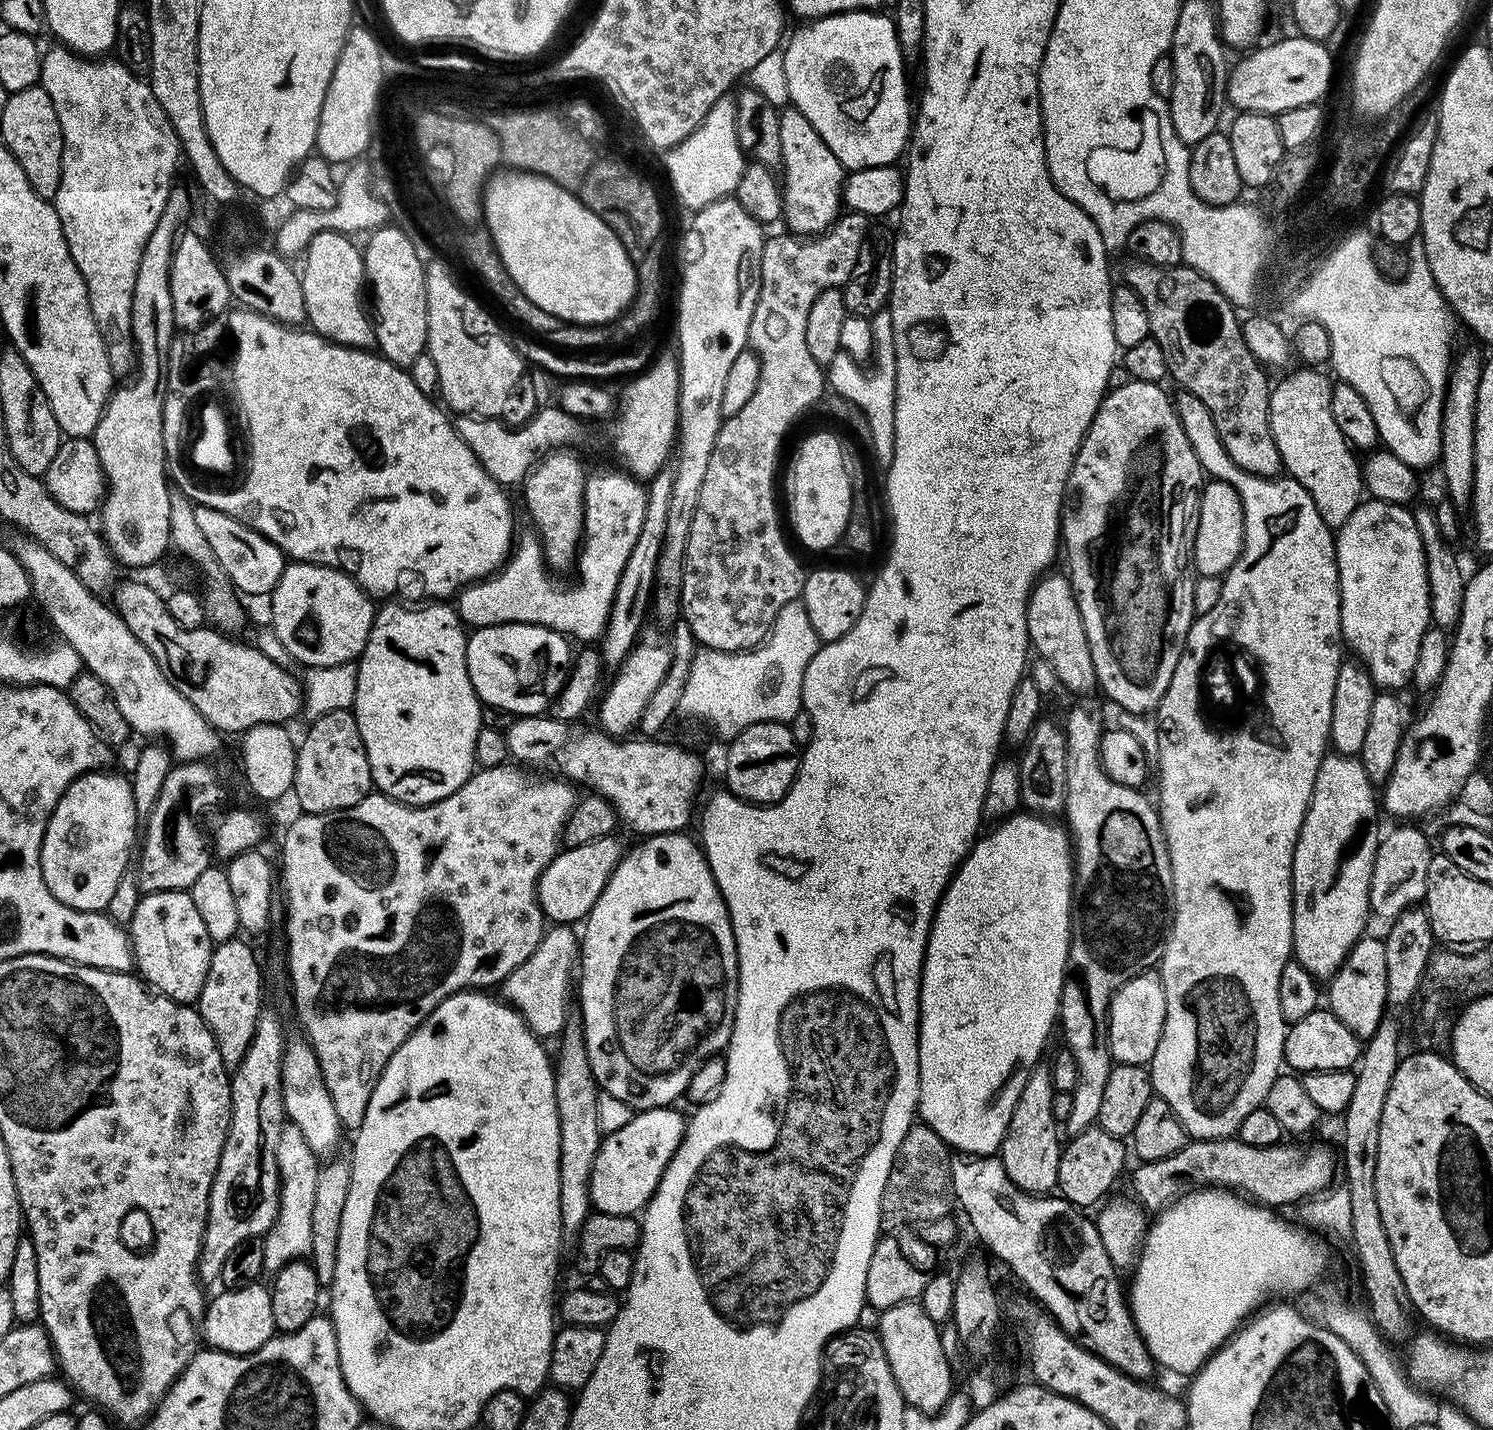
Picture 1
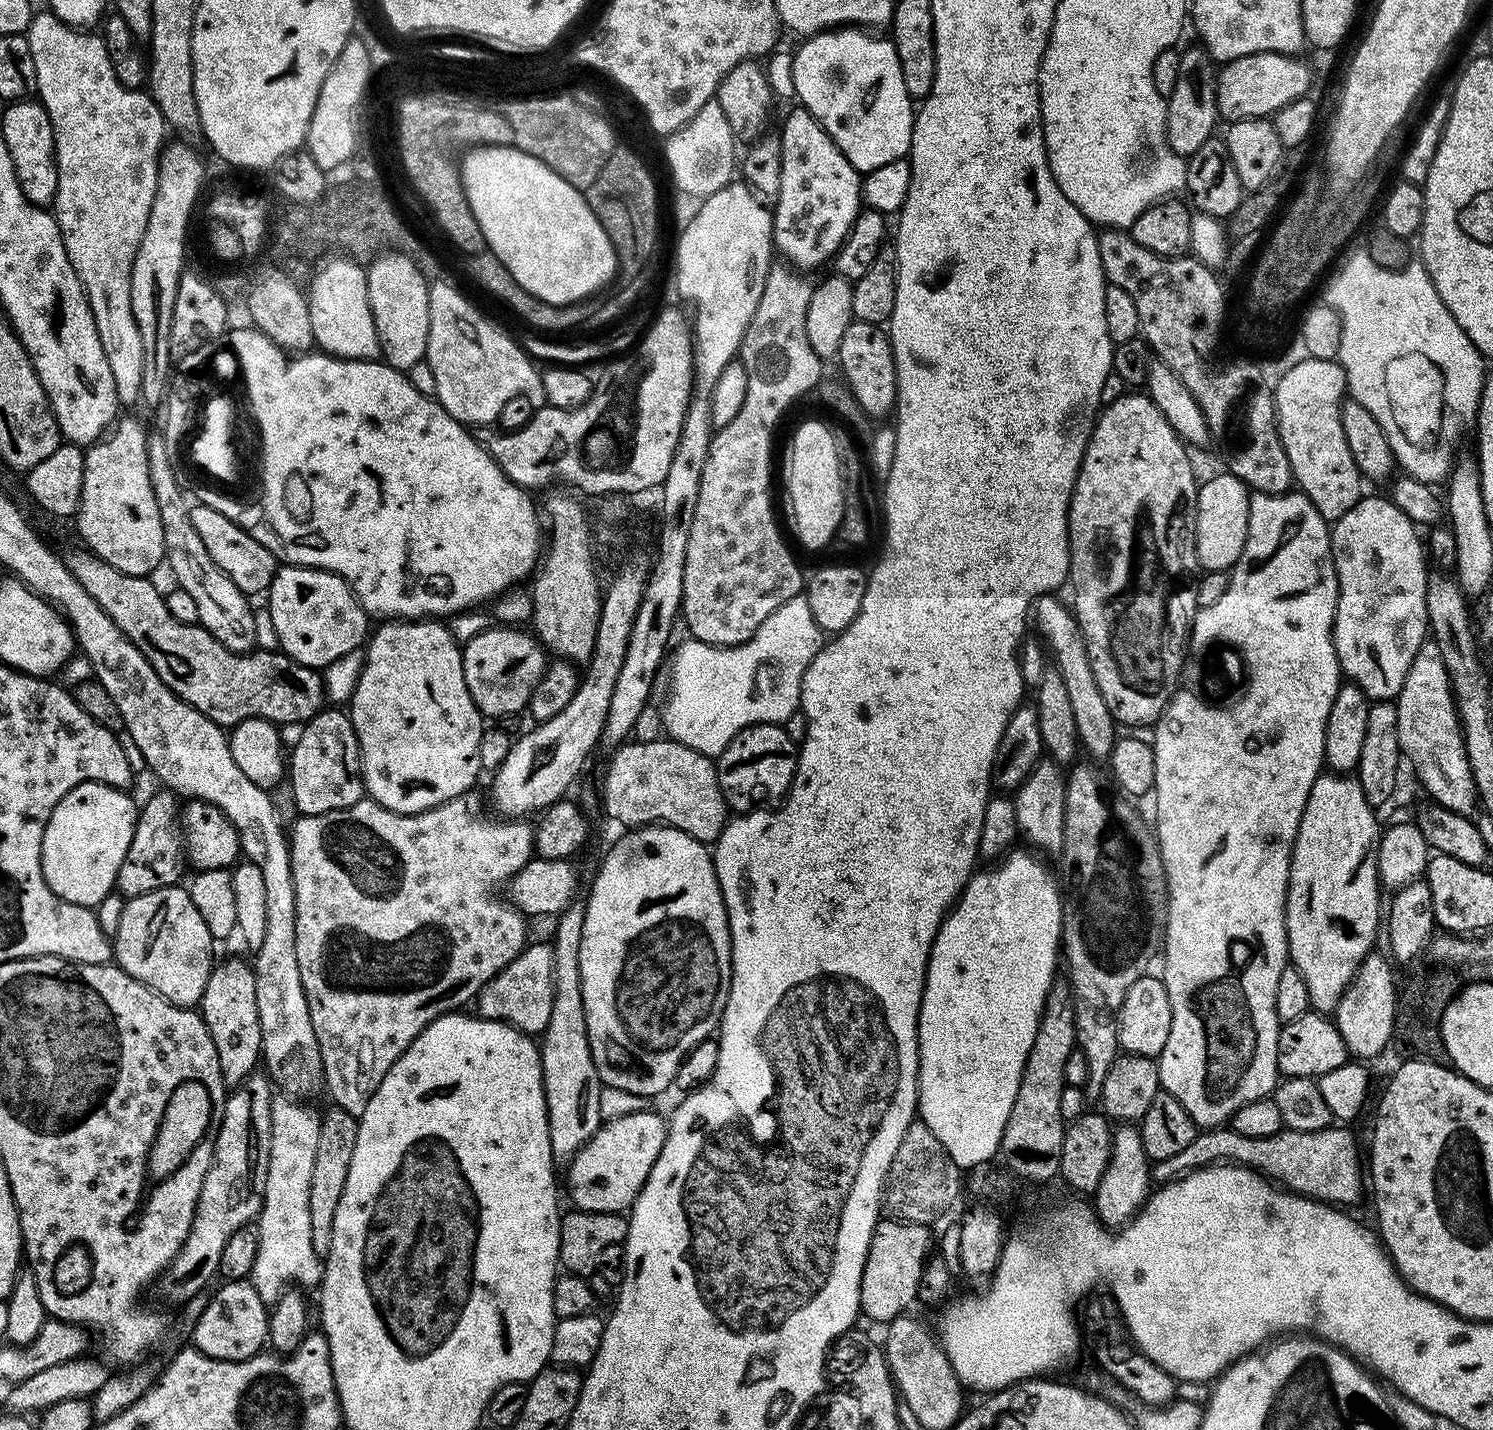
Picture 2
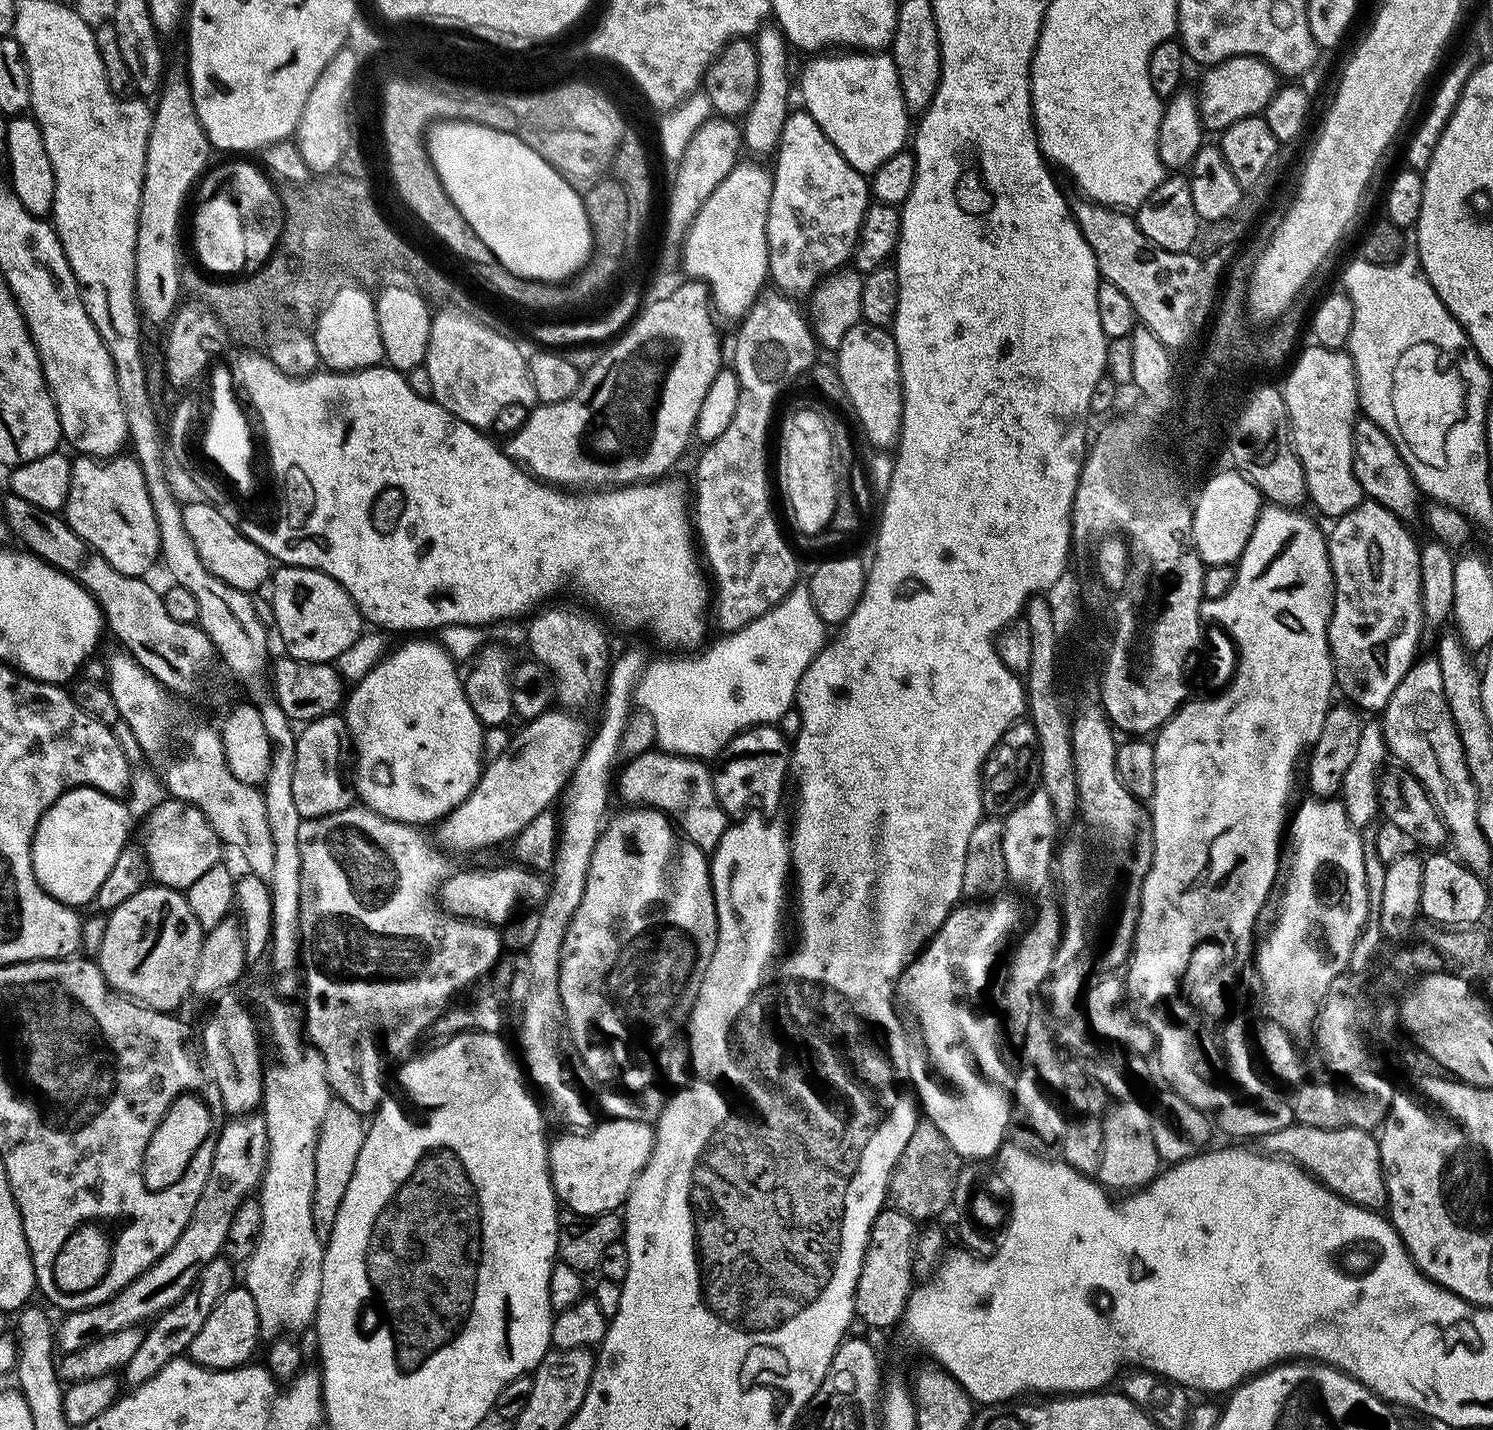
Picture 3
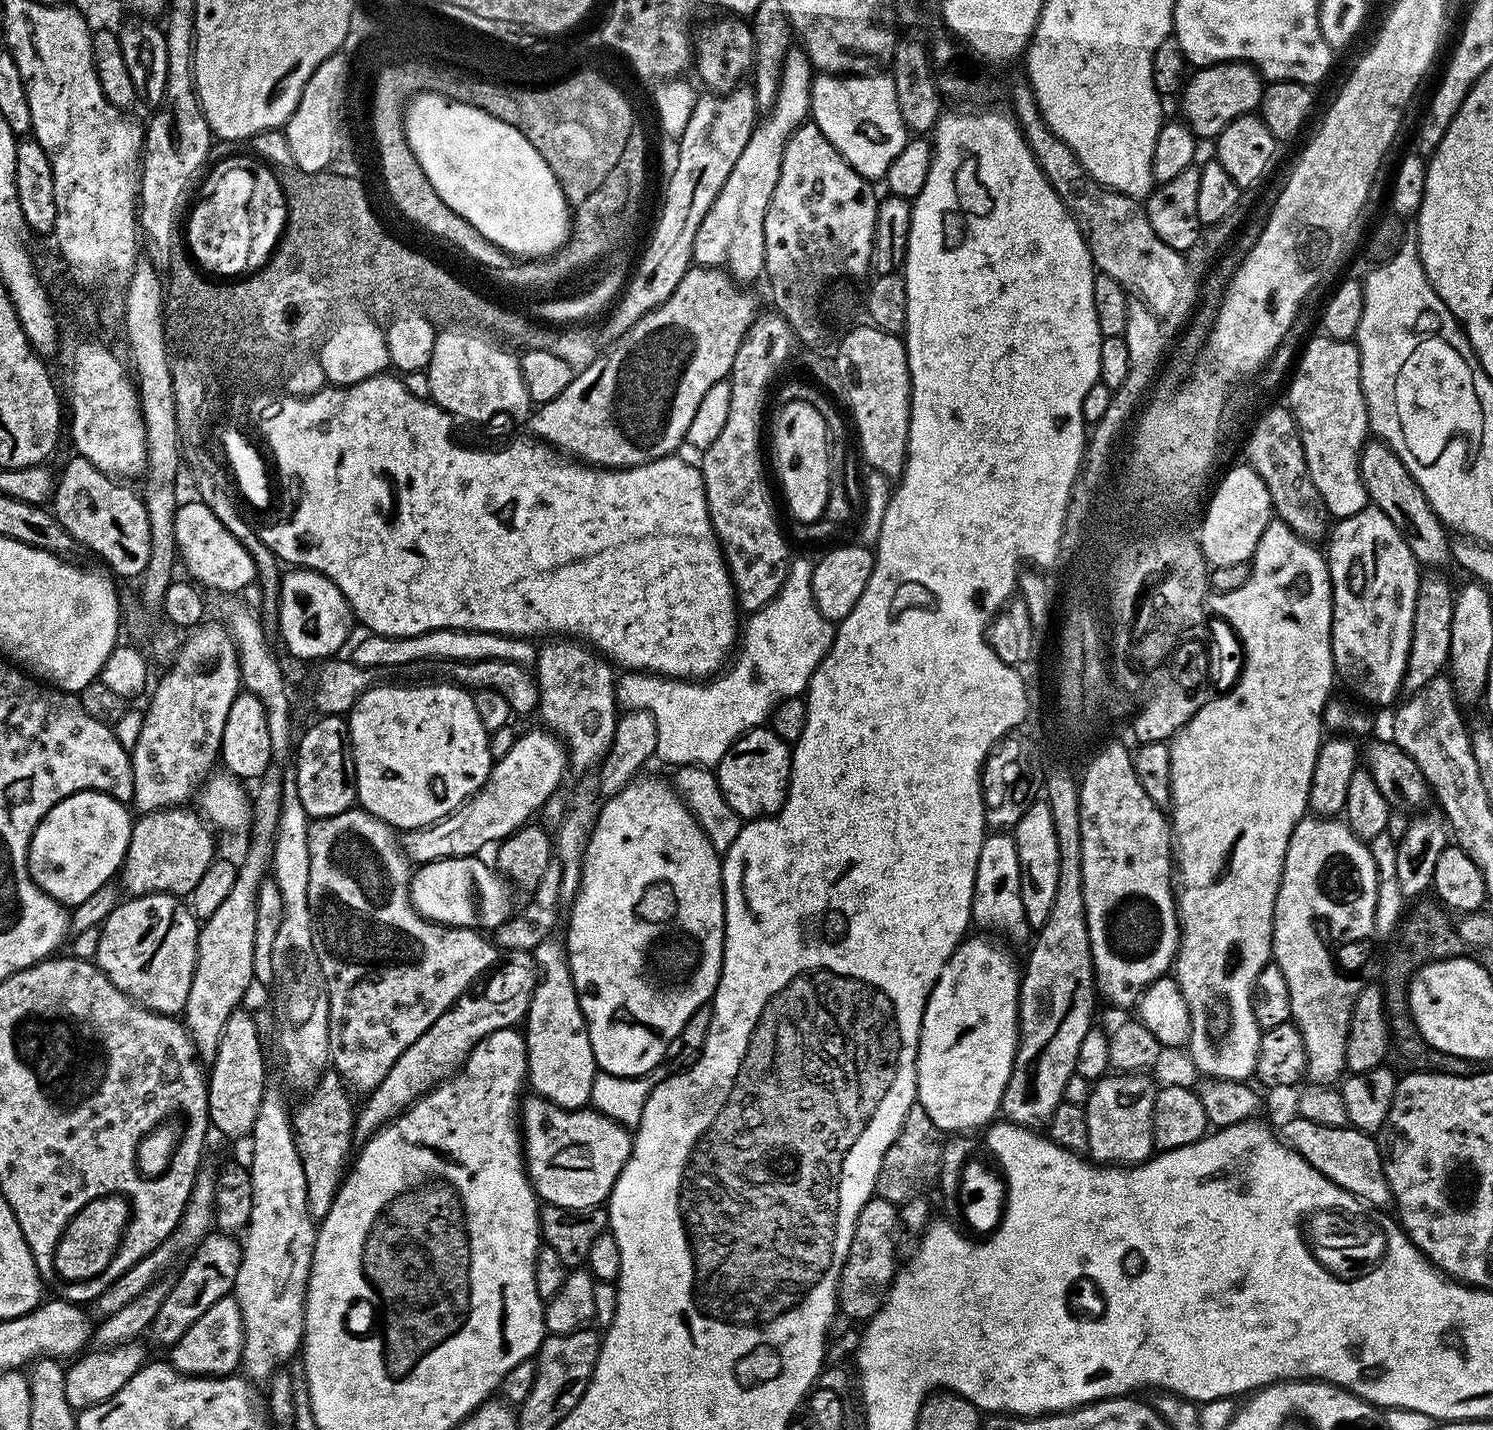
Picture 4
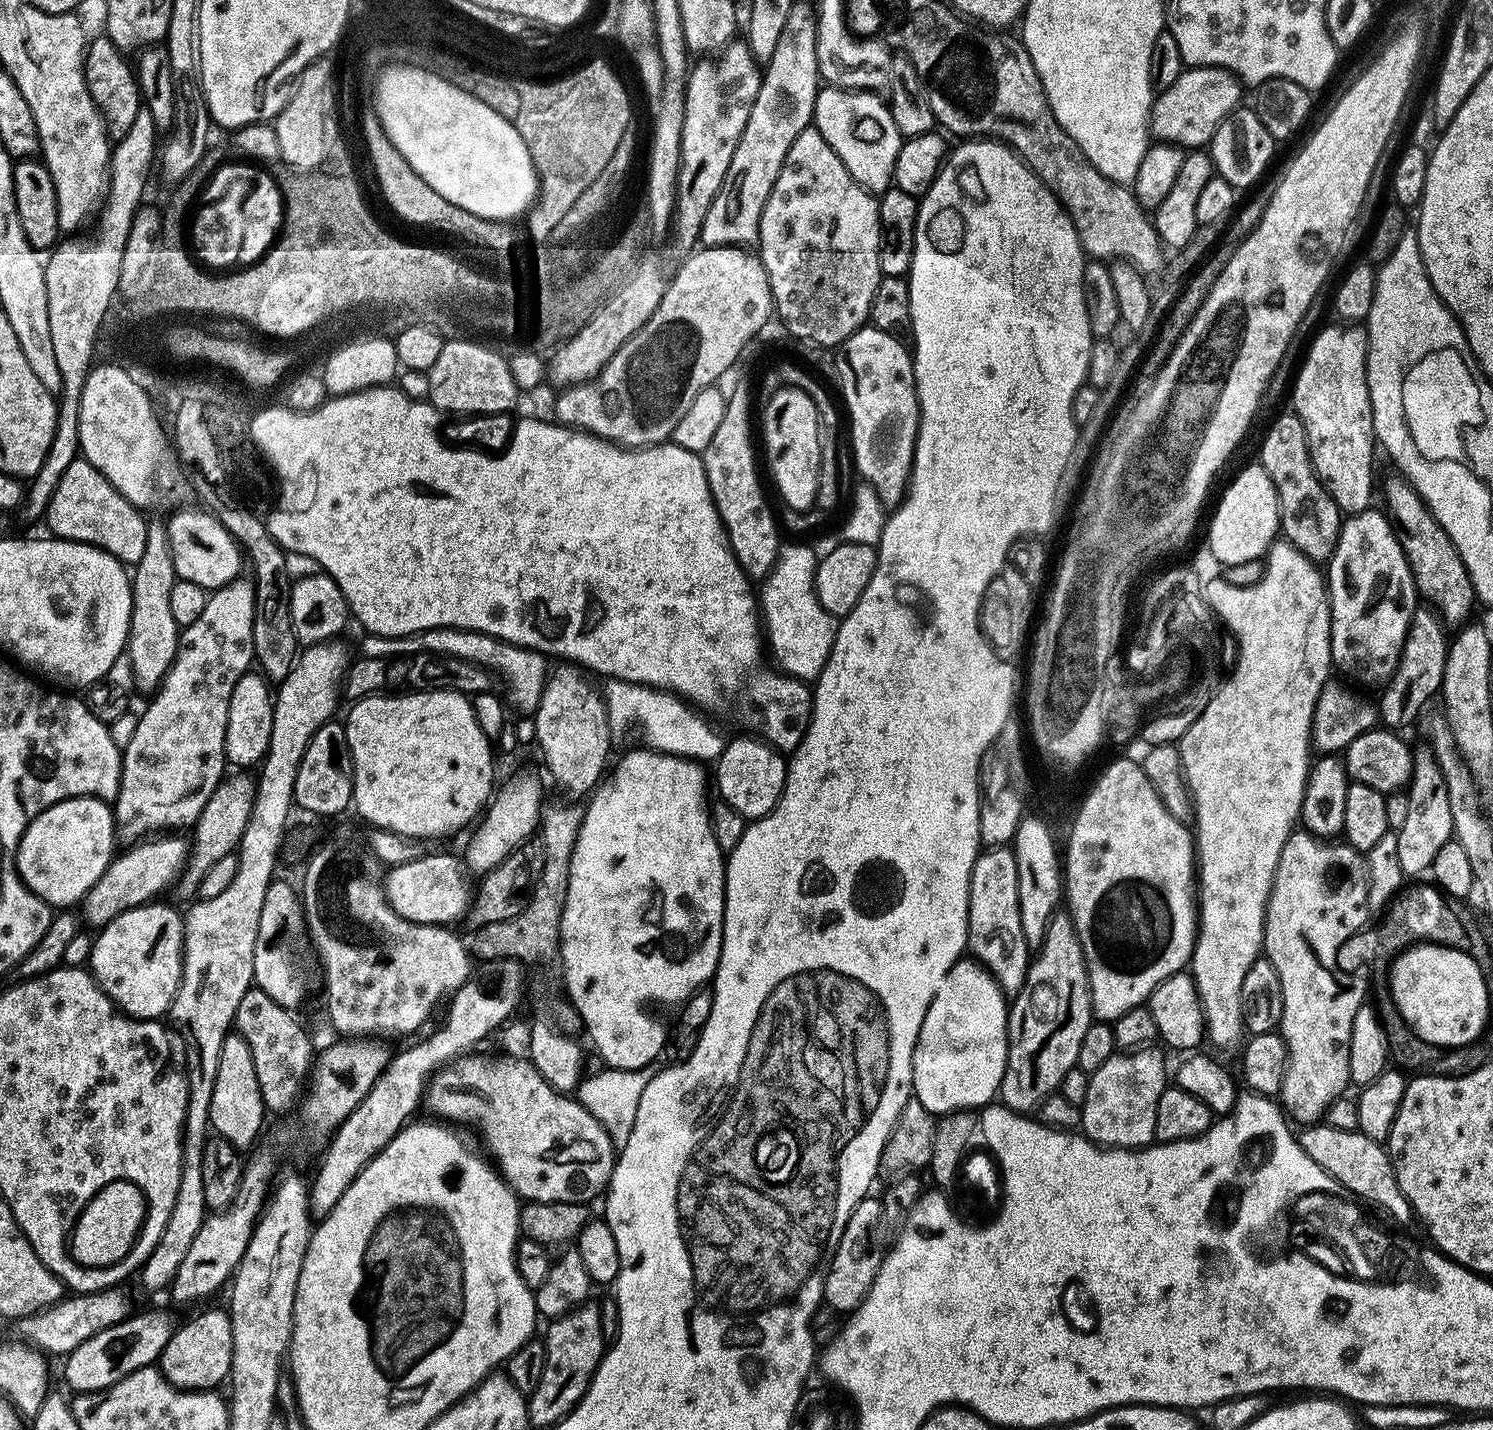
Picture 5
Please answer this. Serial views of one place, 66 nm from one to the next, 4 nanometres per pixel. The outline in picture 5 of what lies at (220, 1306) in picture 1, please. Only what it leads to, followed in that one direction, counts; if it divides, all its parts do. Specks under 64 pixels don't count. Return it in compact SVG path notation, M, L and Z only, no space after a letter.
M212 1308L209 1312L200 1312L193 1320L177 1327L172 1333L170 1342L160 1352L158 1367L160 1373L176 1388L186 1392L216 1390L220 1383L229 1379L232 1370L232 1351L234 1334L232 1322L227 1311Z

